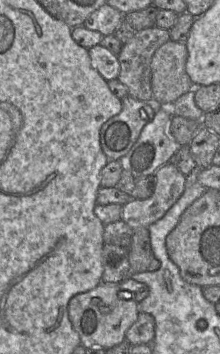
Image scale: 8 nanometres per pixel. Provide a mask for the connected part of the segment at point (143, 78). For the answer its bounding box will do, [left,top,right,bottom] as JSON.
[117,26,169,102]

